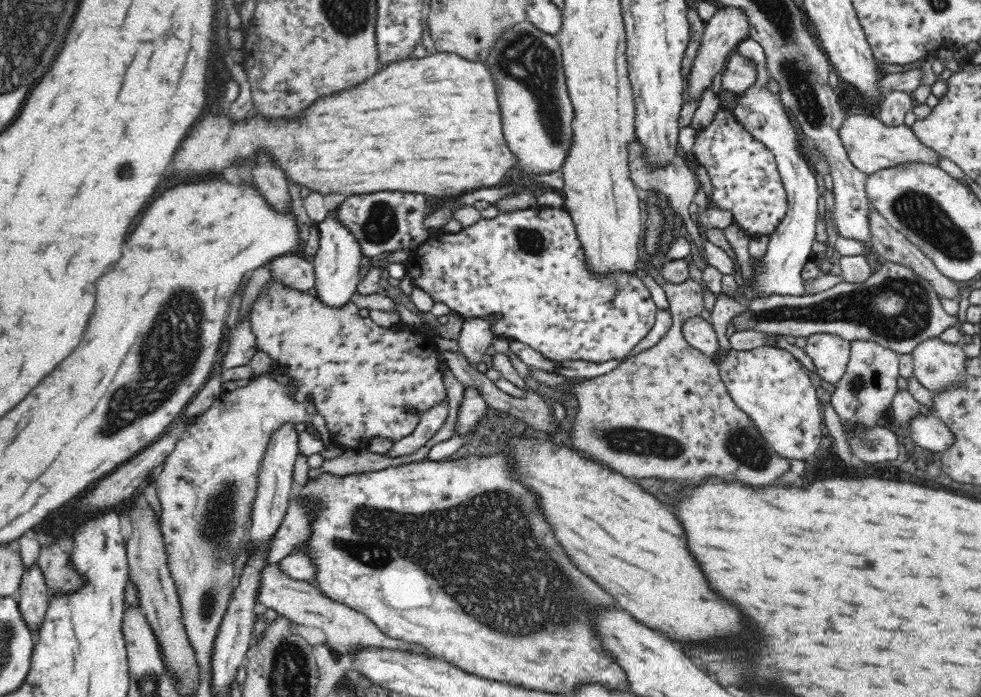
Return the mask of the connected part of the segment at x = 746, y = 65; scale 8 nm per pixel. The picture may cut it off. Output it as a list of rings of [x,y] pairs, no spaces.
[[[734,48],[727,57],[725,68],[722,70],[722,93],[744,92],[754,86],[758,80],[757,64],[742,56]]]

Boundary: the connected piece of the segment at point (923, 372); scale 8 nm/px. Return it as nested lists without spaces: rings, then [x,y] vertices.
[[[939,335],[926,338],[914,348],[913,371],[924,388],[930,392],[944,390],[964,374],[965,354],[960,343],[942,341]]]

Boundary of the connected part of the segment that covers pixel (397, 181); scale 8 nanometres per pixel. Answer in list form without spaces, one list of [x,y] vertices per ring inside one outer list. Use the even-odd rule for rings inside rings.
[[[433,51],[430,52],[429,56],[426,57],[414,57],[410,56],[404,60],[398,60],[396,62],[388,62],[388,64],[381,64],[379,70],[376,72],[370,79],[364,80],[364,82],[358,82],[354,84],[354,86],[348,86],[348,88],[344,88],[344,90],[340,90],[340,92],[336,92],[334,94],[326,94],[326,96],[320,96],[320,98],[316,98],[316,102],[312,102],[312,106],[308,106],[308,110],[304,108],[302,112],[300,112],[300,116],[302,118],[284,118],[284,120],[264,120],[264,116],[260,116],[260,113],[257,111],[252,111],[249,114],[258,114],[258,116],[250,116],[250,118],[244,118],[244,120],[240,120],[240,122],[232,122],[228,116],[224,116],[224,114],[219,113],[208,113],[202,118],[198,118],[198,120],[194,121],[192,124],[192,130],[188,130],[188,134],[186,134],[186,138],[184,138],[184,142],[180,144],[180,148],[176,150],[176,154],[174,154],[174,158],[172,158],[172,164],[170,164],[170,172],[172,172],[172,176],[174,178],[186,178],[186,176],[198,176],[198,174],[222,174],[222,170],[224,168],[228,168],[228,166],[232,166],[232,164],[236,164],[236,162],[250,162],[250,164],[254,164],[256,162],[256,158],[258,158],[258,152],[266,152],[266,154],[270,154],[272,156],[272,160],[276,160],[276,164],[286,172],[286,178],[290,180],[290,182],[296,182],[296,184],[300,184],[300,188],[308,188],[310,191],[318,192],[320,194],[368,194],[374,193],[376,191],[400,191],[400,192],[414,192],[418,194],[432,194],[432,196],[443,198],[455,198],[463,193],[468,193],[469,191],[478,190],[486,187],[498,187],[502,186],[505,182],[509,180],[508,172],[510,170],[514,170],[516,168],[516,160],[512,158],[512,152],[508,150],[508,144],[506,144],[506,140],[504,140],[504,134],[502,134],[502,121],[500,121],[500,105],[498,99],[496,99],[496,86],[490,71],[488,71],[488,67],[484,63],[472,62],[468,59],[462,58],[459,54],[452,52],[438,52]]]

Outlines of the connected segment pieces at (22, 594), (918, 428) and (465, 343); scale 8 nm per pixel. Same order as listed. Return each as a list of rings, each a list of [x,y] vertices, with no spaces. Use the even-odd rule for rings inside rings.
[[[37,564],[23,572],[16,598],[24,623],[28,625],[28,629],[36,634],[41,629],[51,601],[44,575]]]
[[[918,412],[914,419],[911,419],[908,426],[911,437],[910,445],[918,445],[932,452],[946,450],[954,442],[952,431],[944,425],[932,413],[923,414]]]
[[[498,314],[488,317],[465,318],[460,337],[457,339],[464,357],[476,366],[482,362],[486,349],[491,346],[494,334],[491,326],[498,320]]]

